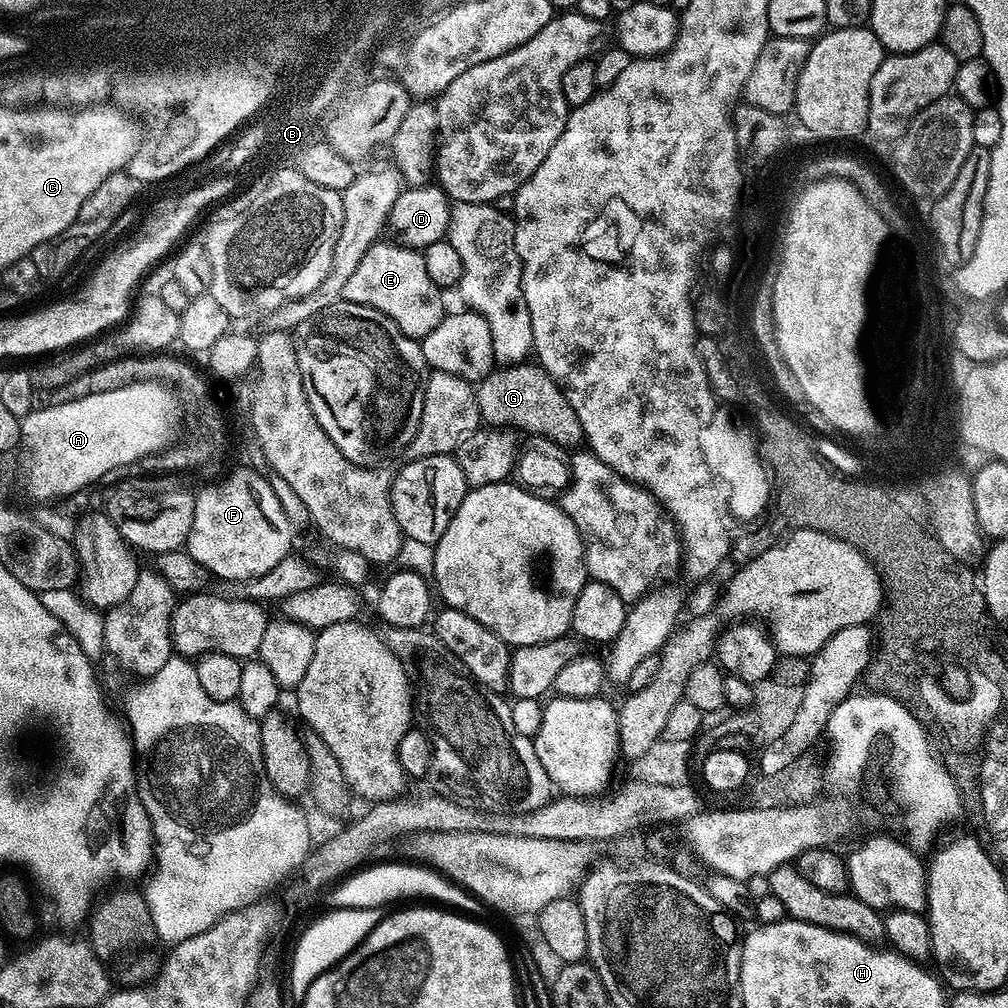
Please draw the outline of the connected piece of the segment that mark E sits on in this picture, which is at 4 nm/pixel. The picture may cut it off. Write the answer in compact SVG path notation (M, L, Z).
M399 242L384 243L374 243L370 250L366 250L366 254L362 254L362 262L358 262L354 274L350 274L350 279L346 282L343 299L351 304L365 304L386 314L400 327L402 334L406 334L412 340L423 341L424 336L430 334L430 330L434 330L434 326L438 326L438 322L445 318L446 307L444 308L444 300L440 297L443 296L442 290L432 281L430 273L426 270L423 251L406 248Z

